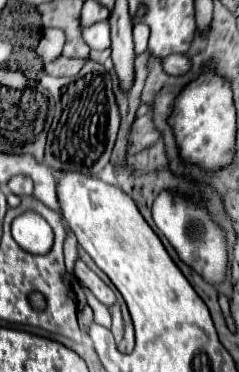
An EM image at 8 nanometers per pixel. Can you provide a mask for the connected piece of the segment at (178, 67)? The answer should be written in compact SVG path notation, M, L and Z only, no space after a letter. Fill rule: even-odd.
M169 55L163 59L163 69L169 75L185 75L191 69L191 61L185 55Z

